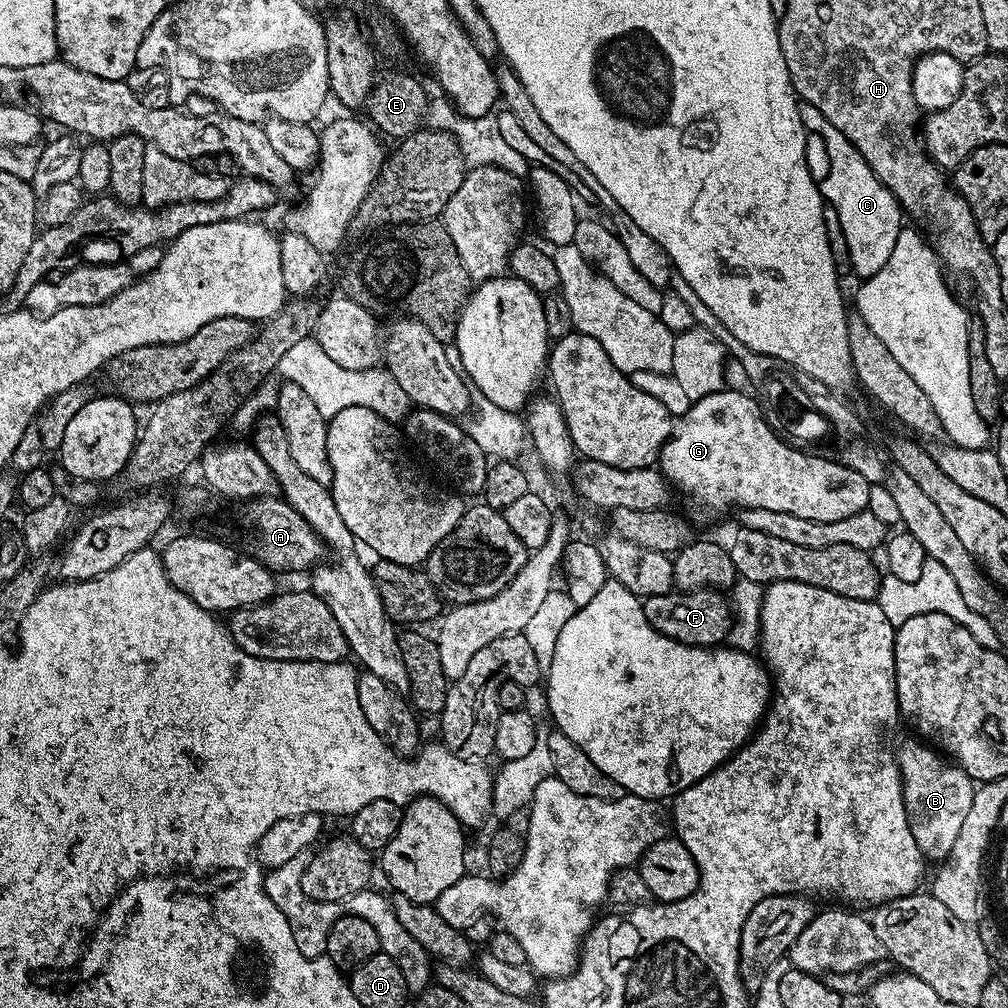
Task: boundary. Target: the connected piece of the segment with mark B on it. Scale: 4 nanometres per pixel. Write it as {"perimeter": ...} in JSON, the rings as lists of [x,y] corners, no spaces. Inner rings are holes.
{"perimeter":[[[904,740],[900,748],[895,749],[896,765],[904,787],[906,818],[910,822],[910,834],[914,834],[914,842],[918,842],[925,857],[947,857],[970,810],[974,781],[951,759],[920,740]]]}

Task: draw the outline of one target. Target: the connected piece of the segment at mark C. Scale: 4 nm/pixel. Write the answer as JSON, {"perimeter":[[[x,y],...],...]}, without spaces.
{"perimeter":[[[800,104],[800,121],[804,127],[804,153],[810,174],[816,187],[824,197],[827,207],[838,214],[838,222],[842,222],[842,234],[848,247],[848,263],[851,271],[857,272],[860,278],[878,274],[886,262],[890,262],[890,254],[894,250],[894,242],[898,242],[898,234],[902,227],[902,209],[894,194],[870,170],[866,158],[862,158],[854,145],[818,110],[818,106]]]}

